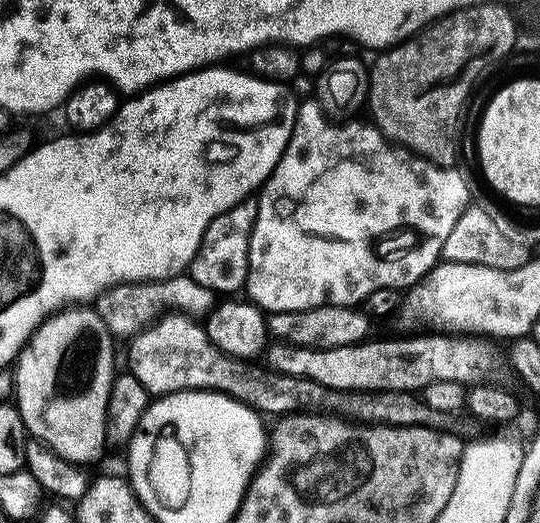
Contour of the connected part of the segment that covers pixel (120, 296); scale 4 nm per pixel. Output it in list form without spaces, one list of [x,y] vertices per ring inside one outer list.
[[[176,274],[167,280],[145,280],[142,284],[116,284],[99,293],[93,307],[116,338],[134,338],[164,314],[174,310],[192,318],[202,317],[216,303],[216,293],[201,286],[190,274]]]

